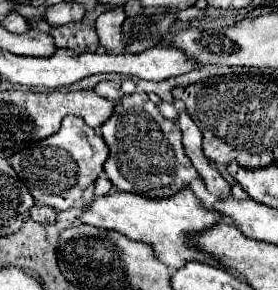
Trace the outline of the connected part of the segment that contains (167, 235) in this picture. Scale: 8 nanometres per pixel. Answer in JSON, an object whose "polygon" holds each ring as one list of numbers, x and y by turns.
{"polygon":[[189,190,177,192,177,196,167,196,165,200,149,200,147,196,133,196,133,192,111,192,99,198,93,198,81,212,81,222,105,230,115,230,125,234,131,240,141,240,153,248,157,260,167,264,171,270,181,268,187,260,201,260,205,264,221,266,221,262,209,254,199,252,191,244,187,244,187,236,195,232,203,232,211,224,221,222,221,214,201,206,199,198]]}

